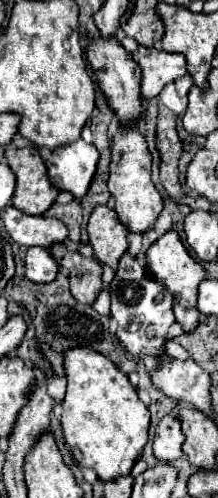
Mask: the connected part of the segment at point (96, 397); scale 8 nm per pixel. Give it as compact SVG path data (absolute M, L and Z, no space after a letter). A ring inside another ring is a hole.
M72 347L64 353L68 379L62 399L62 431L76 461L90 467L102 481L112 481L130 473L134 461L148 441L150 413L138 399L128 377L104 355L86 347Z

